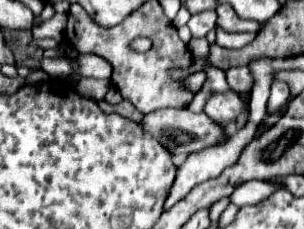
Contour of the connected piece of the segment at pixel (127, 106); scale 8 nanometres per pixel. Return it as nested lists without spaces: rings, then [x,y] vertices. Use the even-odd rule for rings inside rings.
[[[123,99],[122,103],[120,102],[117,105],[111,105],[108,103],[108,108],[100,108],[103,112],[107,114],[116,113],[119,114],[125,118],[130,118],[131,120],[134,120],[137,122],[141,122],[144,115],[141,114],[138,110],[135,109],[135,107],[131,104],[130,101]]]

